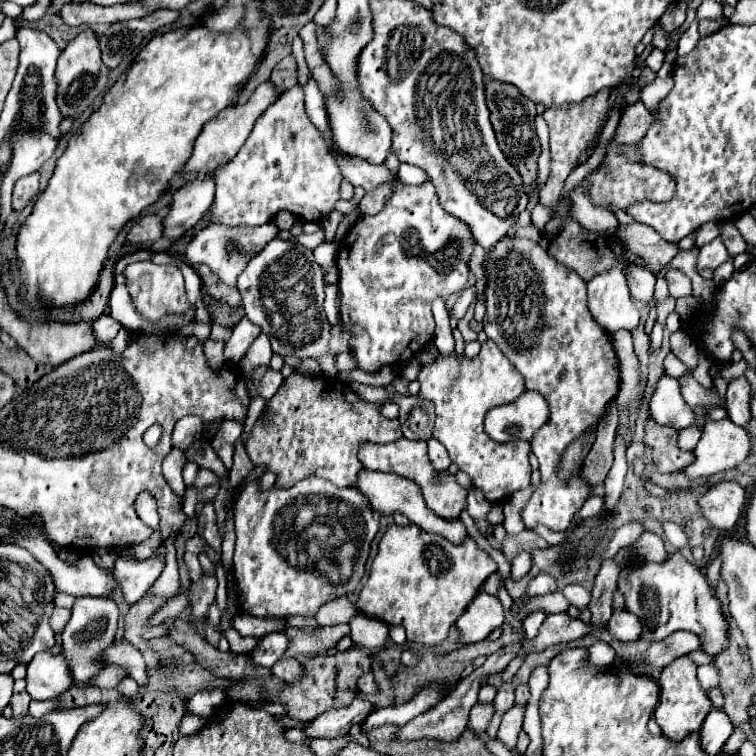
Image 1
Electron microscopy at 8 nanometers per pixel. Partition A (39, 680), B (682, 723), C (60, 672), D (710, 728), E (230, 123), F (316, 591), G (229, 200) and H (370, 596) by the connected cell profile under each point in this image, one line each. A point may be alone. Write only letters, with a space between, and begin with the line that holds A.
A C
B
D
E
F
G
H

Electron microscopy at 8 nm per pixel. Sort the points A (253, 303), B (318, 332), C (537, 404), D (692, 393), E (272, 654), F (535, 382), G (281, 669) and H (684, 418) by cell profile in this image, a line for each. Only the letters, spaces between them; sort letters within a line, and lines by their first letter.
A B
C
D
E
F
G
H

